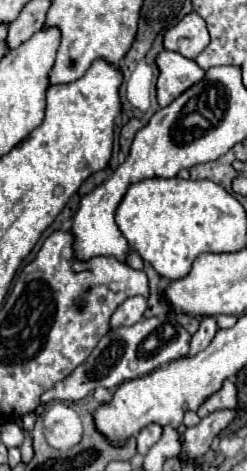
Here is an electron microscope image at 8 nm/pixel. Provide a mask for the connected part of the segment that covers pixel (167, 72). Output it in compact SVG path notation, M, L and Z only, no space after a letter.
M162 51L156 55L158 79L156 79L156 99L160 107L172 103L180 93L198 83L204 77L204 69L196 61L182 57L180 53Z

